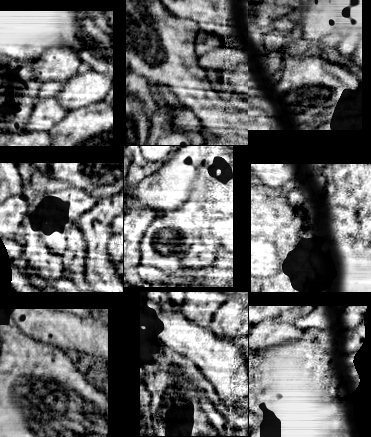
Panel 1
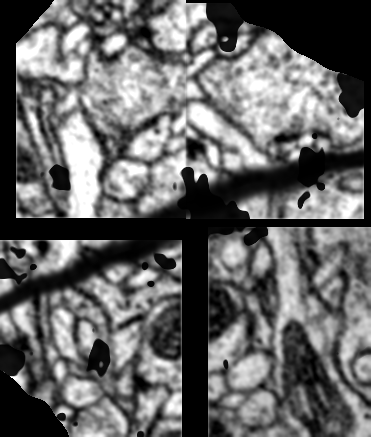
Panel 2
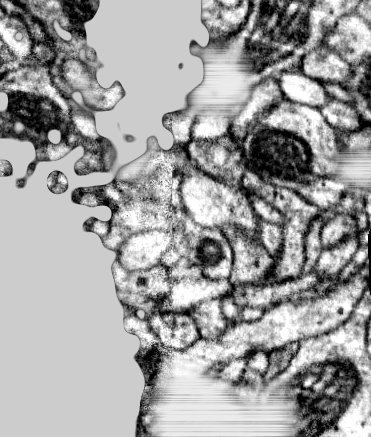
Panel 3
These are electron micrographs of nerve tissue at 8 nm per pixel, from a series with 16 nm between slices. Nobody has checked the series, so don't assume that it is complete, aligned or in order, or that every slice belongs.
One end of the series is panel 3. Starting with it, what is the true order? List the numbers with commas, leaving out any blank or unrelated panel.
3, 2, 1

